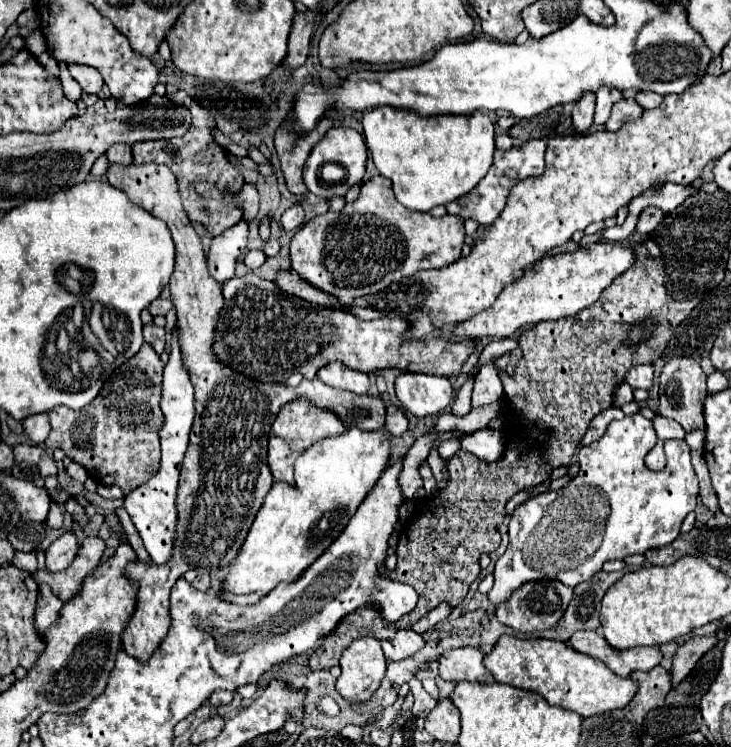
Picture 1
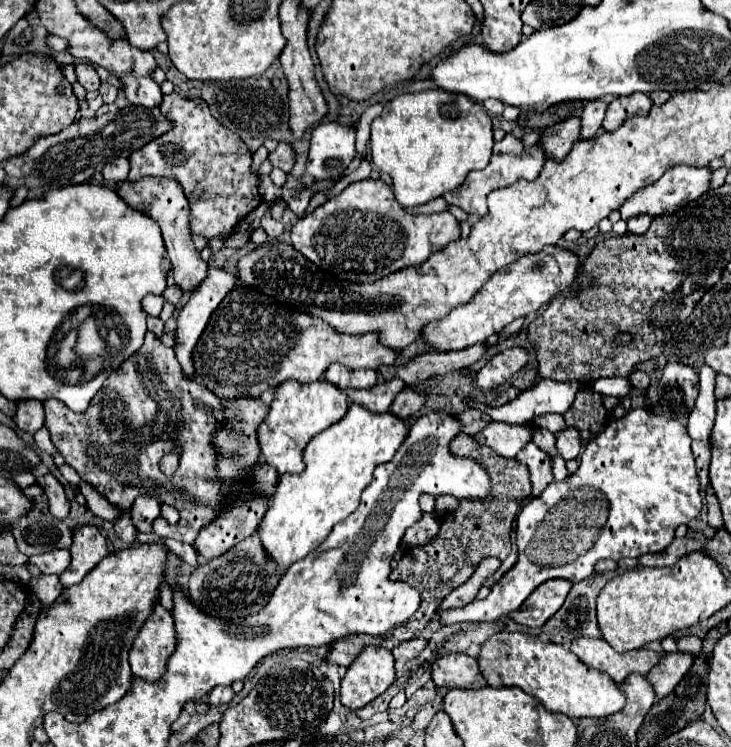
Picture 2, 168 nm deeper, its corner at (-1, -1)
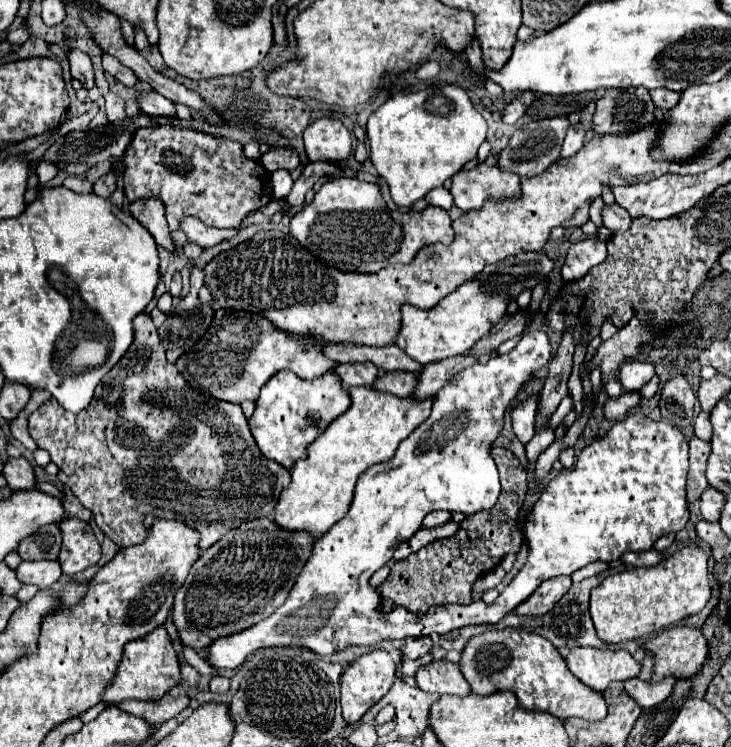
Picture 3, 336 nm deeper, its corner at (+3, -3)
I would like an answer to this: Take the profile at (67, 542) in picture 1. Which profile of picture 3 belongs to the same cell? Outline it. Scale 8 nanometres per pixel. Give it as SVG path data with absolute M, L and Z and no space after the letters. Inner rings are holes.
M37 560L37 562L21 562L17 568L17 576L23 584L35 584L39 588L49 588L61 576L61 564L57 560Z

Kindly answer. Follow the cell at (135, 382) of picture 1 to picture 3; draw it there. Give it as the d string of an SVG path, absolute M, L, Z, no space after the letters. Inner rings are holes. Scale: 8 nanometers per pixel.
M139 314L135 318L135 340L131 348L103 376L95 388L91 404L81 414L93 414L97 420L87 422L87 426L81 424L75 434L73 414L63 410L55 398L49 398L29 416L29 434L59 466L59 480L73 490L87 510L91 510L97 526L119 548L143 542L147 538L143 518L153 514L155 518L179 520L189 528L195 528L201 534L199 548L207 550L231 528L237 528L247 520L271 516L279 492L289 484L289 470L277 462L269 462L257 448L239 404L205 396L183 380L175 364L165 358L157 328L147 314ZM93 426L103 430L107 452L113 460L93 460L93 452L81 452L81 446L93 442Z

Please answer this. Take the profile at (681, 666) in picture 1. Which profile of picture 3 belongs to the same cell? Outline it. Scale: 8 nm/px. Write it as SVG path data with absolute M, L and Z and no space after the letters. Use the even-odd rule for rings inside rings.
M671 676L663 678L661 682L645 682L641 678L631 678L631 680L625 680L625 690L643 708L653 708L671 694L671 688L675 686L675 682L677 678L671 678Z

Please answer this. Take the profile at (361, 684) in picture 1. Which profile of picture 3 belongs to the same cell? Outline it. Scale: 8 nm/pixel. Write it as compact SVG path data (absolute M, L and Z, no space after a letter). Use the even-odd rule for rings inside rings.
M373 650L353 660L341 676L341 708L343 708L345 722L349 724L359 722L359 718L389 692L389 688L393 686L393 680L395 680L395 662L389 656L389 652Z

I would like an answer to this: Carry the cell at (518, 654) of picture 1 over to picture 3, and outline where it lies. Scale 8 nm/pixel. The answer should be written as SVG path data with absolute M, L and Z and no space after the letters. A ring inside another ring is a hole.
M511 628L483 632L467 642L459 666L475 694L487 696L497 690L511 690L517 694L519 704L525 710L549 712L561 720L577 716L589 722L597 722L607 716L605 696L593 688L583 686L583 682L571 674L557 648L539 634L523 630L521 642L517 644L511 638Z

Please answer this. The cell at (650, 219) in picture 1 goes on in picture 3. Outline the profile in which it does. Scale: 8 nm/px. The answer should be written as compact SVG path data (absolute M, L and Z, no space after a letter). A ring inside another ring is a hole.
M605 206L603 208L603 224L609 230L625 230L627 226L631 226L631 218L627 216L627 212L621 206Z

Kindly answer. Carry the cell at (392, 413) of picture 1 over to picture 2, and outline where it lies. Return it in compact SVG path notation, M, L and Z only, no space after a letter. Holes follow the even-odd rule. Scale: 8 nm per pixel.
M407 386L407 388L395 398L395 402L391 404L391 412L393 412L395 416L407 420L407 418L415 416L415 414L423 408L425 402L427 402L427 398L425 398L425 392L423 392L423 390L413 390L413 388Z

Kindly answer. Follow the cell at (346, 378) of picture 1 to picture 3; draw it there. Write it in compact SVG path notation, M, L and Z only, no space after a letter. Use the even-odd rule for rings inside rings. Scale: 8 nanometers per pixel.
M371 362L339 364L339 368L335 368L335 372L341 378L345 390L349 390L353 386L373 386L373 382L377 378L377 368Z

